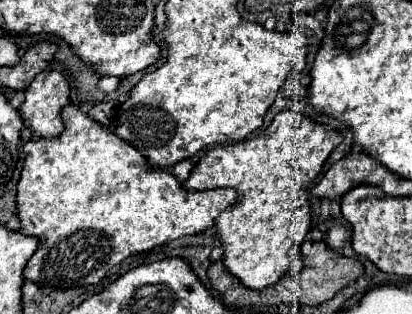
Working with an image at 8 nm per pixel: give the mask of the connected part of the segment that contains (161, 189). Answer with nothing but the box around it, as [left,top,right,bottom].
[17,104,237,288]

